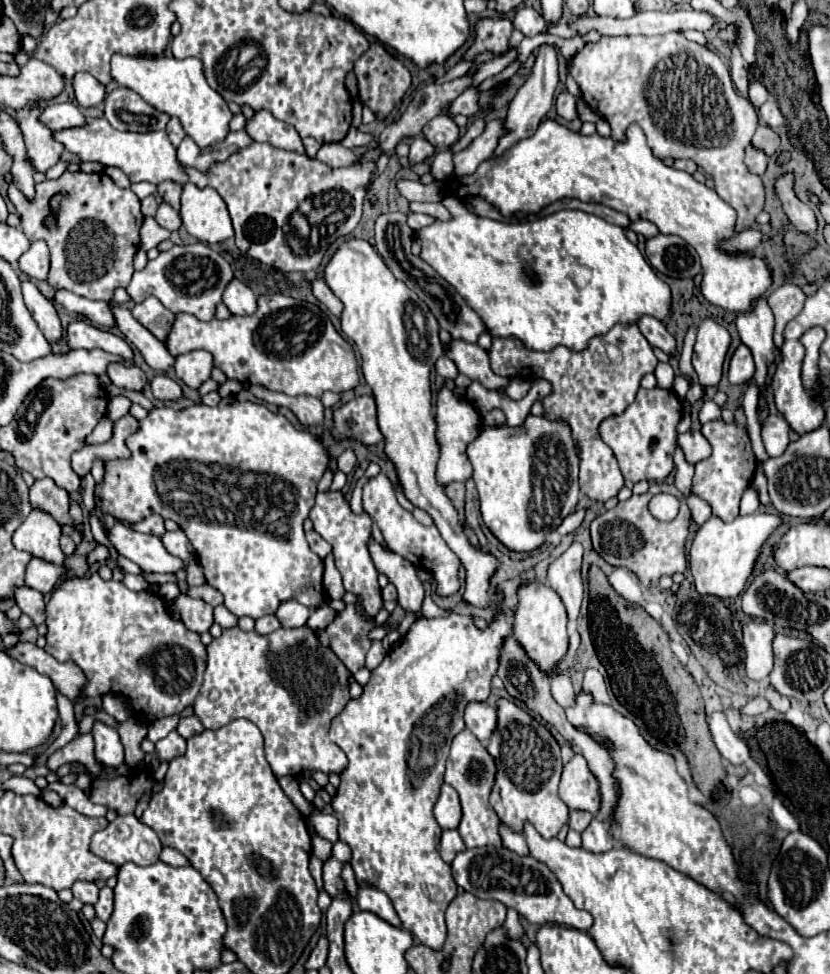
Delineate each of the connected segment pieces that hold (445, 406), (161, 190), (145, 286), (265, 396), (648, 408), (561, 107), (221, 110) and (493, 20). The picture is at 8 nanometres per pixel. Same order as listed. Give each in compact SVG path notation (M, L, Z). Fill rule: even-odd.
M441 387L437 393L437 409L435 409L435 419L437 419L437 439L441 443L441 457L439 457L439 465L437 465L437 481L447 485L453 481L467 481L473 473L471 461L465 453L467 445L479 435L479 427L477 427L477 411L475 407L467 401L457 397L449 387Z
M163 181L157 185L157 195L169 203L173 209L179 209L179 195L181 195L181 185L173 183L173 181Z
M205 243L195 245L173 245L169 251L159 253L157 259L147 261L147 267L133 273L133 279L127 287L131 301L141 303L149 295L157 297L173 313L191 313L197 319L213 319L215 305L221 301L221 295L227 283L233 279L229 263Z
M251 385L249 391L265 403L291 409L295 413L295 417L307 427L319 427L325 421L325 413L323 413L325 407L323 407L321 399L315 399L315 397L309 397L309 395L289 397L285 393L275 393L275 391L269 391L269 389L259 387L259 385Z
M653 387L639 389L635 401L623 411L623 415L611 415L599 425L601 439L613 449L619 469L627 481L655 481L663 483L673 471L673 451L675 451L675 427L683 415L683 405L675 391Z
M567 91L559 93L555 105L557 105L557 113L559 113L563 119L571 121L571 119L577 117L577 111L575 111L575 97L573 97L571 93L567 93Z
M113 55L111 77L119 85L137 91L155 109L171 117L179 117L183 129L199 147L215 145L229 133L227 125L233 113L229 111L225 99L209 87L203 75L203 63L199 63L195 57L175 59L165 55Z
M505 15L477 19L475 21L475 41L463 53L461 61L473 61L483 51L501 55L503 51L509 49L511 33L513 33L513 25L511 25L509 17L505 17Z

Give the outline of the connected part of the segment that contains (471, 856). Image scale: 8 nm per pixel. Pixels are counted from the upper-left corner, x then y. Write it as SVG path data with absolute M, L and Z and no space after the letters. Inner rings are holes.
M477 847L461 851L451 863L455 883L479 899L501 901L507 909L515 909L529 923L559 923L573 929L587 931L593 923L587 911L575 909L573 901L563 893L557 877L547 865L535 861L531 855L515 855L507 847Z

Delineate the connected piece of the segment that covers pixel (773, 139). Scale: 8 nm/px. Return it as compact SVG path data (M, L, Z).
M759 125L755 135L753 135L753 145L761 151L765 151L767 155L773 155L779 147L779 137L775 131L771 131L767 125Z

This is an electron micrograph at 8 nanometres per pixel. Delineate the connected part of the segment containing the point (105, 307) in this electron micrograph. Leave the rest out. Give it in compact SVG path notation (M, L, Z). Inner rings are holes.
M65 289L57 291L55 301L61 303L67 311L83 315L83 317L87 317L91 323L95 323L99 327L107 327L107 329L115 327L115 317L111 315L111 305L107 301L91 301L91 299L79 297L79 295L71 293L71 291L65 291Z

